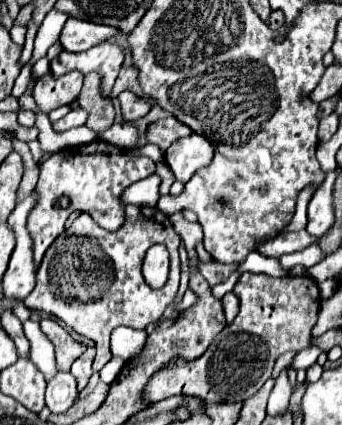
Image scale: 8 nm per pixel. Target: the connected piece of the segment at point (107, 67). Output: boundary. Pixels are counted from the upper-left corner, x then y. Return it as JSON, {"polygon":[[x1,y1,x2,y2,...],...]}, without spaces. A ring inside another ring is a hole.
{"polygon":[[102,42,86,52,60,52,52,62,50,62,50,70,54,76,62,76,70,70,80,70,82,74,94,72,98,70,104,78,102,78,102,94,106,98,110,98,110,88,114,86,114,80,120,72,120,66,124,62,124,48,118,44,110,44,110,42]]}

